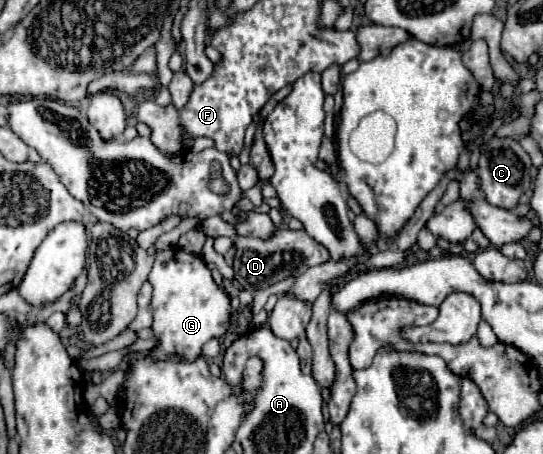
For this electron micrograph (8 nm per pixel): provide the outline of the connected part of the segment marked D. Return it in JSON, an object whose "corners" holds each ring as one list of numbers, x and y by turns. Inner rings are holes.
{"corners":[[279,228,275,232,275,236,271,236,269,240,237,236,235,238,235,246,237,246,235,264,233,264,235,278,241,284,241,288,251,290,251,292,269,288,269,286,273,286,275,282,279,282,283,278,299,276,307,268,319,266,319,264,323,264,323,262,329,260,329,250,325,246,321,246,319,242,315,242,305,230,293,232,293,230],[297,256,301,256,301,258,297,258]]}

